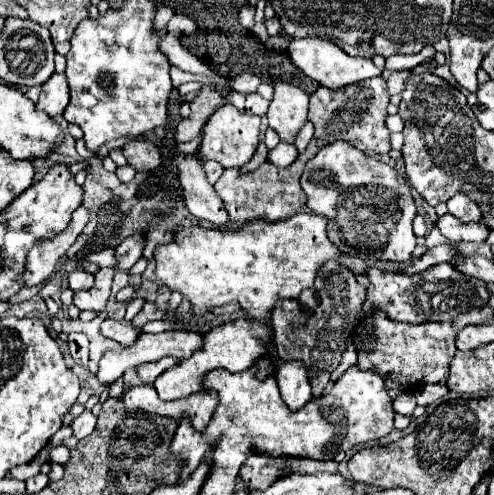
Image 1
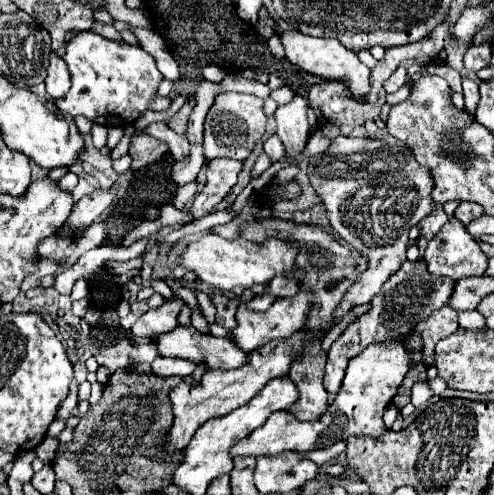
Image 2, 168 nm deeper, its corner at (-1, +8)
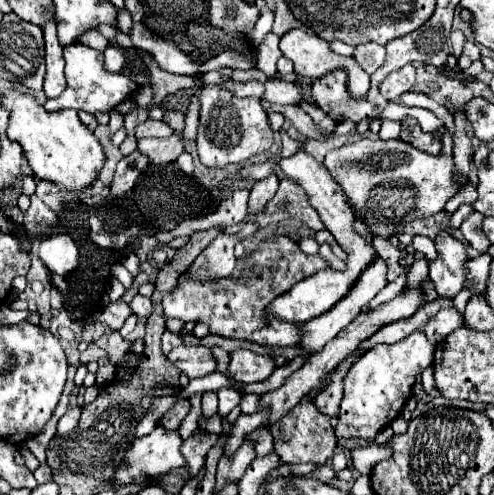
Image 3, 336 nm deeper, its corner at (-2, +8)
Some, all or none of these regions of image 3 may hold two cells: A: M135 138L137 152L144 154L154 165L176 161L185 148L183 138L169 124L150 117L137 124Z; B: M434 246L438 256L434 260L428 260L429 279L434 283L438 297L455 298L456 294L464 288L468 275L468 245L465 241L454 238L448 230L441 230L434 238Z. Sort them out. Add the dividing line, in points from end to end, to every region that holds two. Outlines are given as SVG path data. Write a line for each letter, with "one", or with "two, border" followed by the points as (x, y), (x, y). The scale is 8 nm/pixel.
A: two, border (175, 133), (168, 137), (145, 136), (137, 139)
B: one

